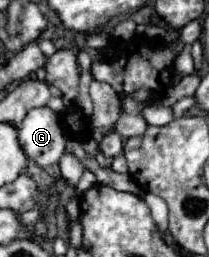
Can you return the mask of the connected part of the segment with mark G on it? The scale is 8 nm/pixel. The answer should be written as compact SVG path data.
M34 108L18 128L18 142L30 162L38 166L58 164L64 154L64 130L50 108Z

